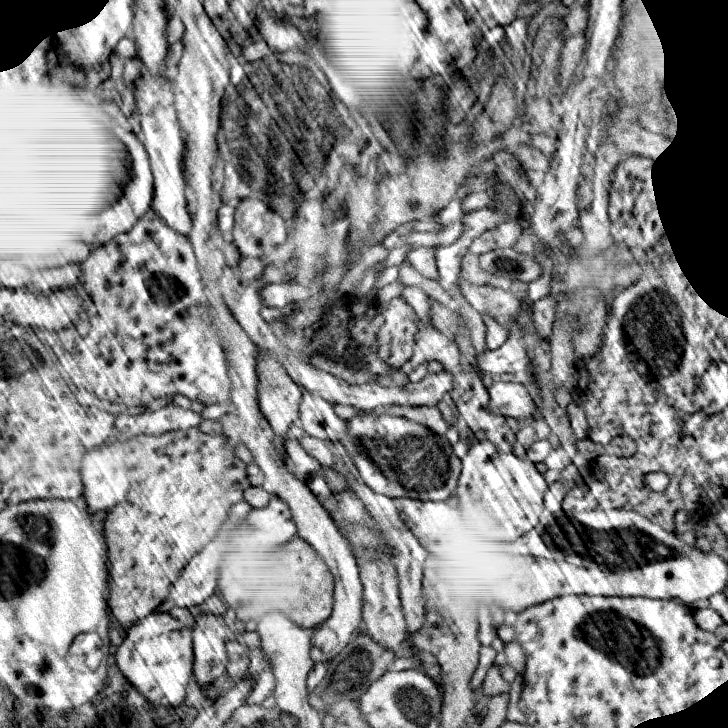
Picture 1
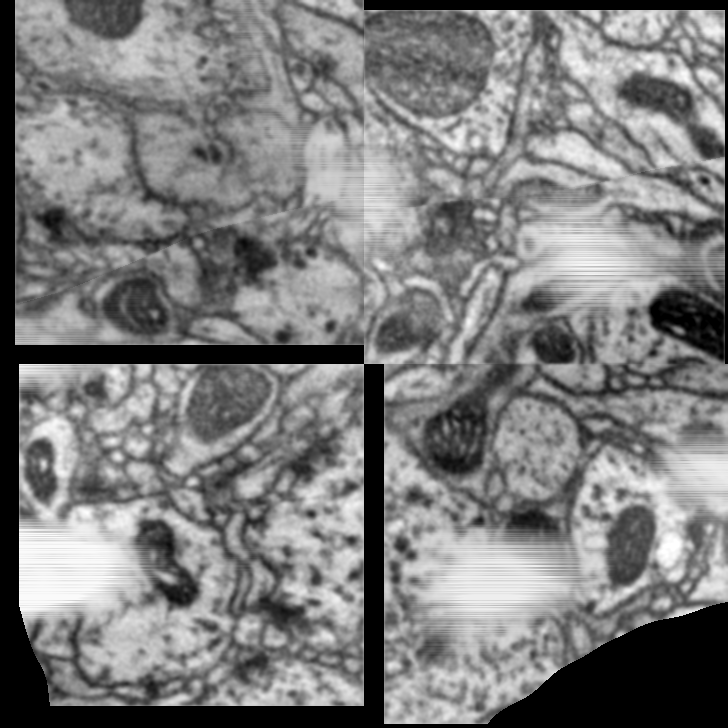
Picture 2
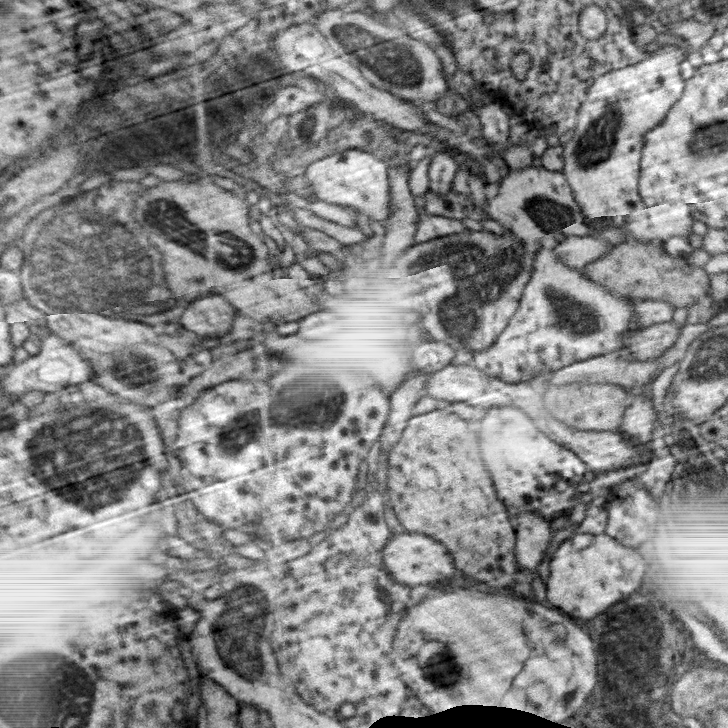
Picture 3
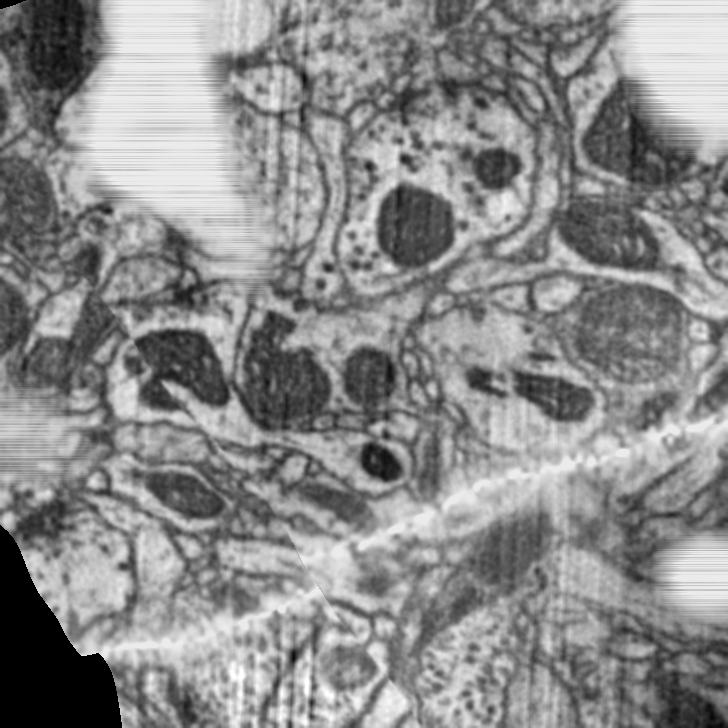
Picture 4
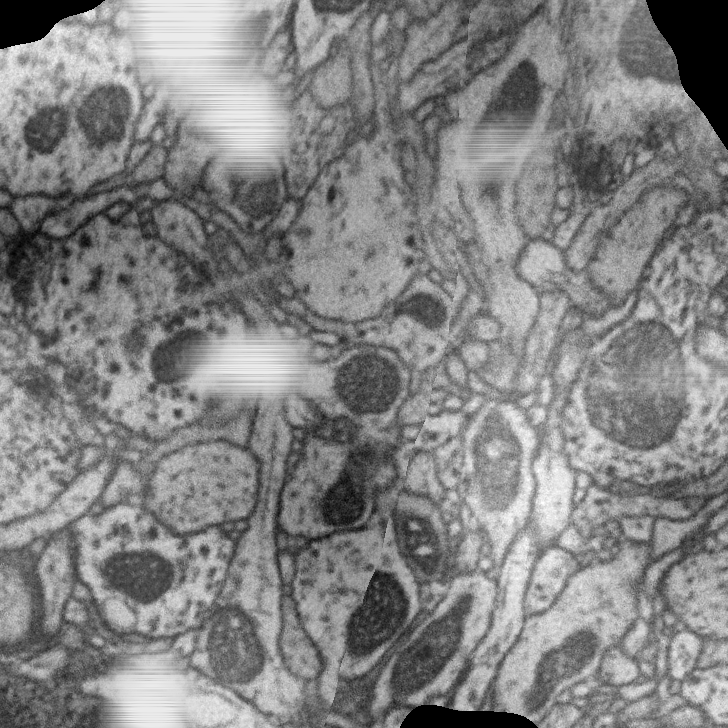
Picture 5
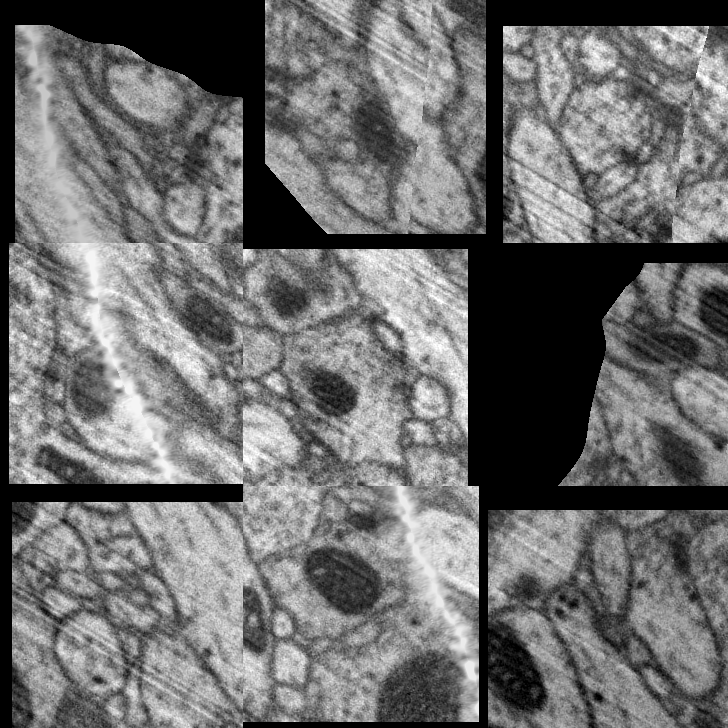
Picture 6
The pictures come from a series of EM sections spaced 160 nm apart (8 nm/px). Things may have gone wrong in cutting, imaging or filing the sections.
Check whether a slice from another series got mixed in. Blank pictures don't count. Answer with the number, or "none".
6

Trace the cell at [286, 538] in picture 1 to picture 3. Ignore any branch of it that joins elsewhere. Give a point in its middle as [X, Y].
[531, 471]

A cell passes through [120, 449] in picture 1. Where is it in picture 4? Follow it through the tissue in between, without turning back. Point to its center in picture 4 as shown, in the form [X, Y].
[273, 88]

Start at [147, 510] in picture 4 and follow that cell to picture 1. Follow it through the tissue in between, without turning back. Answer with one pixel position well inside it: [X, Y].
[500, 495]

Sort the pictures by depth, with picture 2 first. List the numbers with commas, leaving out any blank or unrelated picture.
2, 5, 4, 3, 1

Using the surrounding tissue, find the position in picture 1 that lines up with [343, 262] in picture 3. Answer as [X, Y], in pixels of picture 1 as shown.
[375, 354]

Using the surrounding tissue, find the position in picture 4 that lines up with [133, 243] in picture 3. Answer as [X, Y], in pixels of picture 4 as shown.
[585, 372]

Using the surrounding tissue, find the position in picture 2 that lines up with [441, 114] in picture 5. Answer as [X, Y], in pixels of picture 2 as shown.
[135, 210]

